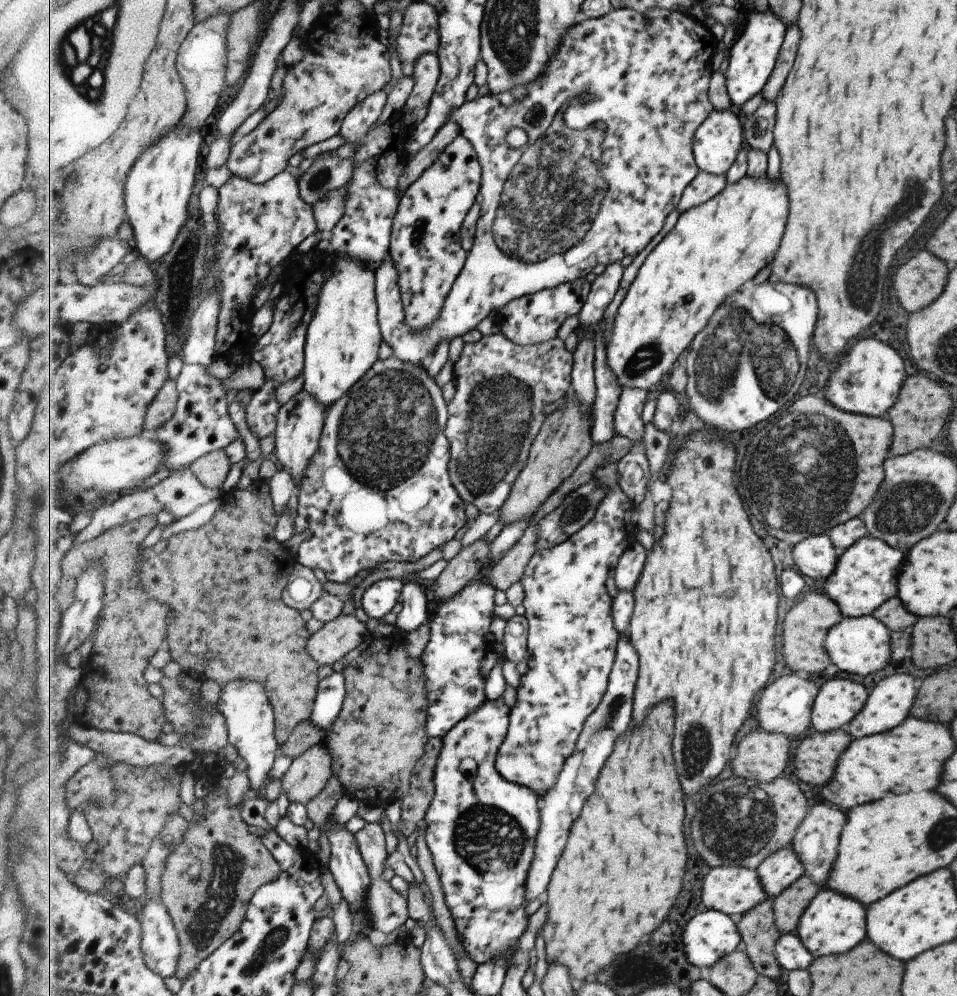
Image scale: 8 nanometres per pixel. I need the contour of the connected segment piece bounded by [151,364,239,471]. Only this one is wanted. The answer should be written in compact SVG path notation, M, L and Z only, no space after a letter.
M184 364L176 380L180 395L175 414L151 434L153 439L166 449L162 462L165 469L178 471L179 468L189 467L203 455L226 449L239 438L237 426L233 424L227 410L227 394L223 380L209 376L205 367Z

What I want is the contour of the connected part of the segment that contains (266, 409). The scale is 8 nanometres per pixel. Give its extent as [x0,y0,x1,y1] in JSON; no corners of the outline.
[245,378,283,440]

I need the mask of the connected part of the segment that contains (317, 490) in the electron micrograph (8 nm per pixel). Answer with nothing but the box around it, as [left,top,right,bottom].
[296,355,467,583]

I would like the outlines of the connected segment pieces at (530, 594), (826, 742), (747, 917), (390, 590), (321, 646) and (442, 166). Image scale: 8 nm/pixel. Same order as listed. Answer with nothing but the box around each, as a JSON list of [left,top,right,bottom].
[[495,463,638,798],[793,728,852,787],[736,897,783,979],[361,579,405,619],[308,614,371,665],[390,134,482,333]]

